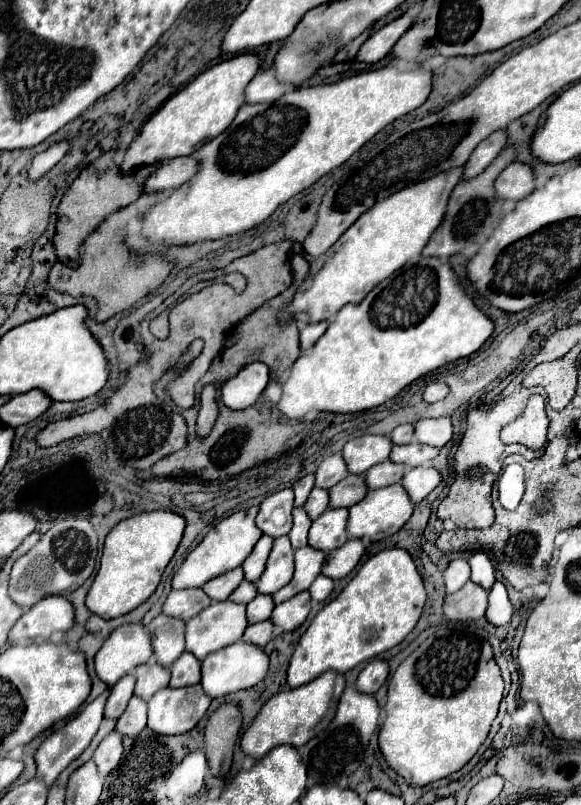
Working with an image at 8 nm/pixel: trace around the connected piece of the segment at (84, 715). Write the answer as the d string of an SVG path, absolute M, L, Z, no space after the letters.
M106 690L104 694L100 694L94 702L90 702L76 718L72 718L70 722L66 722L64 728L60 728L60 730L56 730L54 734L50 734L50 736L38 746L36 756L34 756L34 758L36 758L36 768L38 768L40 780L42 780L48 788L54 784L54 780L60 776L60 772L62 772L74 758L78 758L78 756L84 752L84 748L92 742L92 738L94 738L94 734L98 732L98 726L100 726L100 722L102 722L102 712L104 712L106 696L108 696L108 690Z

